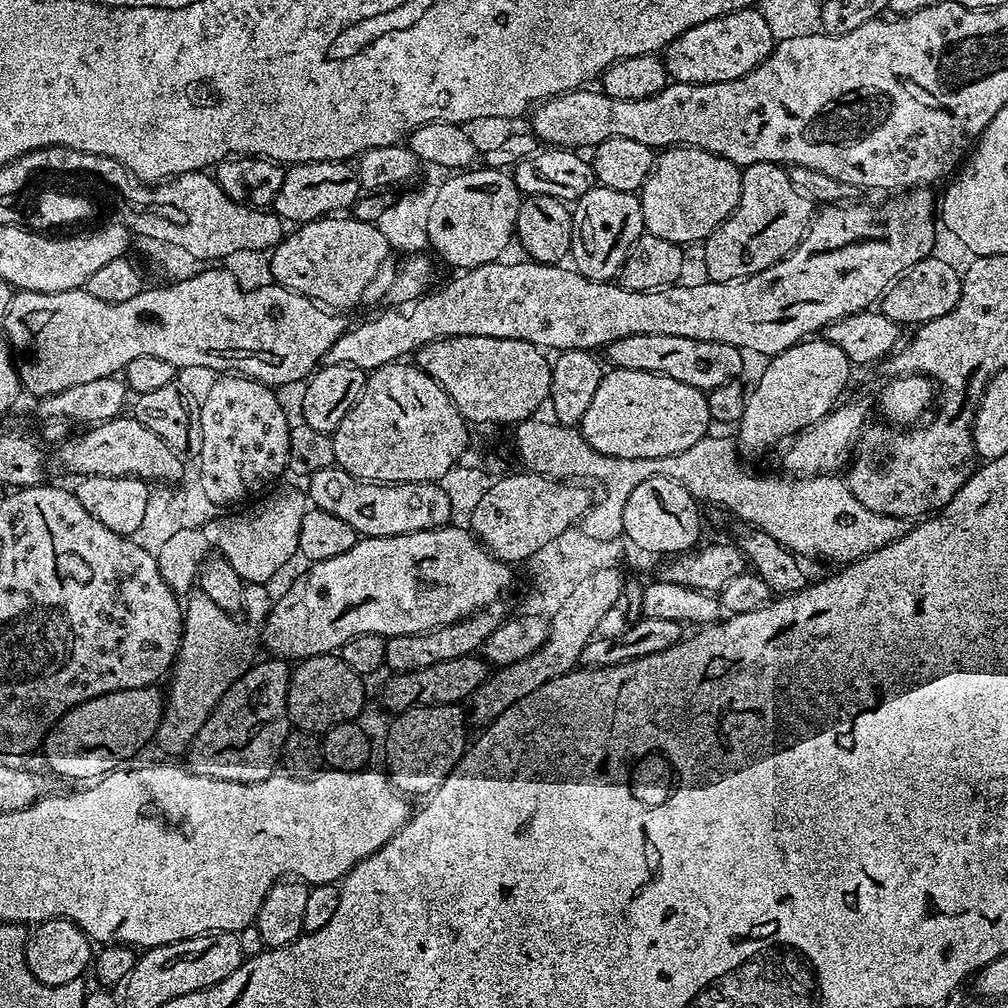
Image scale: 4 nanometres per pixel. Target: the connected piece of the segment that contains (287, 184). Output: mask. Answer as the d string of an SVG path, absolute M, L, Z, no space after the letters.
M323 160L309 164L294 164L285 171L282 187L270 205L281 220L299 226L324 216L343 213L361 199L362 189L351 163L339 160Z

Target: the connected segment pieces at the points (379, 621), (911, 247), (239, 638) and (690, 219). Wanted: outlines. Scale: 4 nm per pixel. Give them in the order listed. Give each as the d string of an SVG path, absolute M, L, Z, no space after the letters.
M445 526L434 530L422 530L421 532L407 532L397 536L370 536L357 539L346 554L338 554L338 558L326 558L317 560L311 565L309 572L304 572L292 585L288 592L284 592L280 597L275 597L274 603L269 607L267 616L262 621L264 627L264 644L269 648L271 655L276 658L283 658L288 662L299 662L308 660L311 656L327 656L335 653L343 644L350 642L358 634L374 634L375 636L413 636L419 632L432 632L442 626L450 626L459 620L467 620L470 616L475 616L477 612L491 609L492 603L507 590L512 584L513 569L509 565L503 564L501 560L496 560L490 555L483 544L472 535L467 527Z
M928 186L908 190L897 195L900 197L893 204L845 202L821 207L813 215L808 231L794 251L774 266L744 280L704 284L677 282L670 288L659 288L653 292L631 292L616 282L586 278L572 266L564 268L560 264L535 262L483 264L453 275L456 277L449 284L442 285L437 292L425 291L423 296L417 296L415 300L395 303L394 308L378 313L373 320L362 321L357 328L349 327L338 338L338 342L330 346L323 363L353 364L365 370L381 368L411 357L430 342L455 336L521 340L535 344L541 350L597 350L634 334L674 334L682 338L729 344L745 353L757 352L763 358L771 358L801 340L809 339L838 318L871 309L885 290L895 284L908 269L933 255L938 231L934 219L938 212L938 200L935 195L932 197L932 191Z
M199 590L187 593L184 610L184 633L180 639L180 651L176 654L176 663L167 681L166 699L164 702L164 713L160 719L160 725L154 737L155 747L160 747L162 751L168 752L172 748L172 736L180 736L184 728L195 730L201 728L210 718L210 714L218 706L218 702L242 678L242 674L250 667L252 656L252 644L248 641L248 636L244 633L244 628L239 624L237 617L233 613L222 610L222 606L217 606L215 602L210 602L210 598Z
M677 146L663 149L655 157L653 170L638 193L644 231L681 246L689 246L695 240L707 240L711 232L736 209L736 203L740 201L740 174L741 169L737 165L701 148Z

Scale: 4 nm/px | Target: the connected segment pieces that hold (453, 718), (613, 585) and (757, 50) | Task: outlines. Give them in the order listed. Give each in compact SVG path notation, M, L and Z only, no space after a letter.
M451 704L411 708L391 717L392 725L384 740L384 752L388 755L386 775L397 792L408 798L427 798L442 786L470 744L464 716L466 720L466 712L461 705Z
M619 567L597 570L587 575L582 582L570 593L570 598L558 607L548 620L548 637L537 652L530 654L530 658L522 658L522 662L514 662L505 668L496 668L489 675L488 680L471 696L470 716L487 726L499 718L514 702L526 698L538 686L558 678L562 674L573 671L580 664L582 650L597 635L600 623L608 616L608 611L615 604L621 603L624 594L625 577L620 576Z
M755 7L710 18L674 38L662 53L669 77L677 84L713 84L742 78L771 54L774 39L766 19Z

